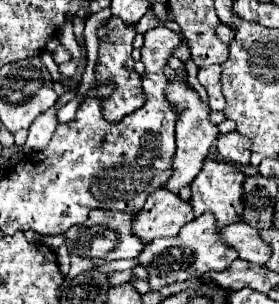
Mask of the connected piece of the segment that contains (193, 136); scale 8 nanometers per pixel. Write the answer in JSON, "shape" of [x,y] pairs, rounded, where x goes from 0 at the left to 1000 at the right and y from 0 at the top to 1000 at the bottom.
{"shape":[[[638,237],[645,263],[609,270],[602,283],[602,336],[616,336],[616,349],[638,355],[638,401],[631,401],[631,513],[624,513],[624,539],[616,539],[616,579],[588,599],[588,618],[602,618],[609,632],[638,638],[659,612],[674,612],[717,566],[724,533],[760,480],[760,467],[781,454],[781,421],[746,395],[746,342],[717,329],[717,316],[674,289],[674,263],[667,243]]]}

